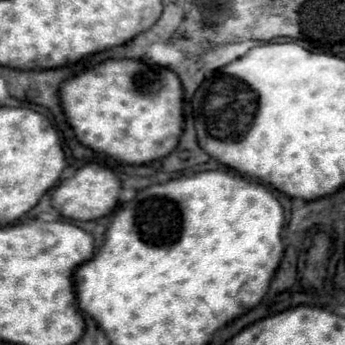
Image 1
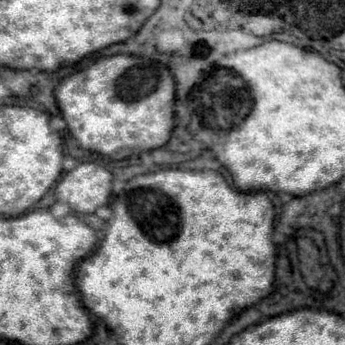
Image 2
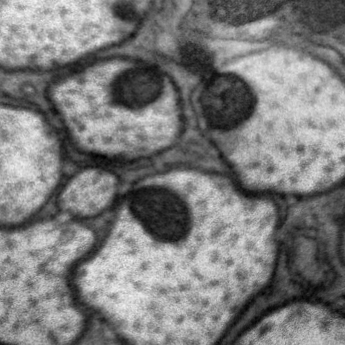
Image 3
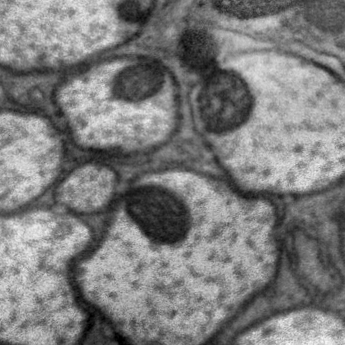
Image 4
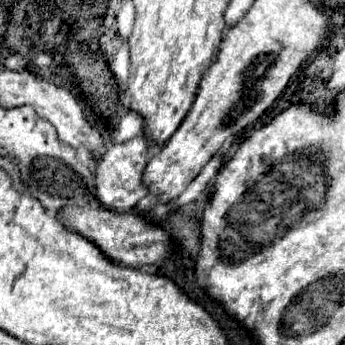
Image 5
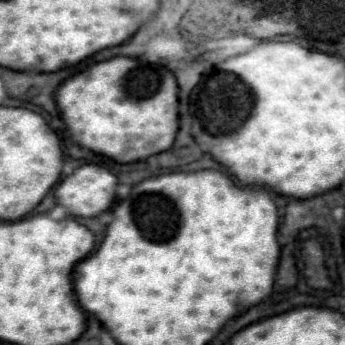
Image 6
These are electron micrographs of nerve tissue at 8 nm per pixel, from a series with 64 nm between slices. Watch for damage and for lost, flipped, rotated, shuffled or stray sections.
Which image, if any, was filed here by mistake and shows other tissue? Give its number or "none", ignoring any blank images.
5

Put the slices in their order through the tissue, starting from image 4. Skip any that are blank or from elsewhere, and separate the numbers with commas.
4, 3, 2, 6, 1

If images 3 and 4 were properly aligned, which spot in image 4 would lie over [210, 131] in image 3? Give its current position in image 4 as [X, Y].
[206, 134]

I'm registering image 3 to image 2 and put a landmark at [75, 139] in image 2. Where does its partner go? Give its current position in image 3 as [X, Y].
[75, 142]

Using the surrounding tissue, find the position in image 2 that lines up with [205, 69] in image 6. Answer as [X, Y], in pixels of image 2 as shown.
[205, 65]

